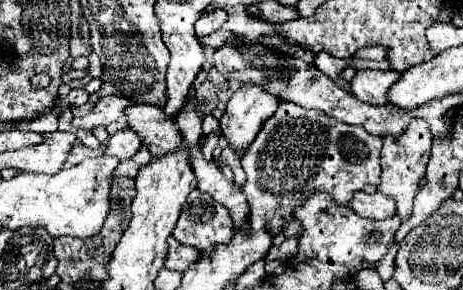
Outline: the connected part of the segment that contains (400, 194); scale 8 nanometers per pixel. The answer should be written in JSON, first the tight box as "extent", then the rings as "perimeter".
{"extent":[378,119,432,219],"perimeter":[[[414,119],[402,135],[386,135],[384,137],[384,147],[380,155],[380,165],[382,165],[382,175],[380,175],[380,185],[378,191],[384,193],[386,197],[394,199],[396,203],[396,213],[406,219],[410,217],[412,211],[412,201],[414,195],[418,193],[420,179],[426,175],[426,163],[430,159],[430,147],[432,147],[432,133],[430,127],[424,119]]]}

